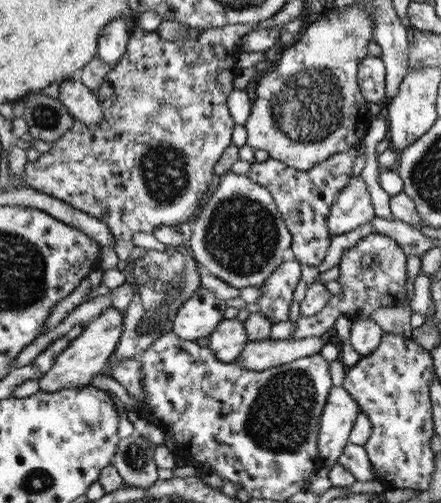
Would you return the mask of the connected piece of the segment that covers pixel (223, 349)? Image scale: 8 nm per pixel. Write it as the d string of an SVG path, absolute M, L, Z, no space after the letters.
M237 318L225 319L216 330L209 334L208 348L212 349L218 360L233 362L245 350L246 330Z

